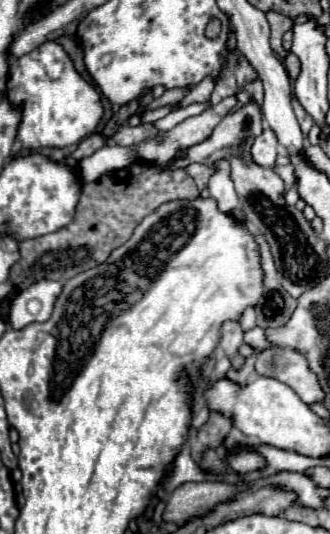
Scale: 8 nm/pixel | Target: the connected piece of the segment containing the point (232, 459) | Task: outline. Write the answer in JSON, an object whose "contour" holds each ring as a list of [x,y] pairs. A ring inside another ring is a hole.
{"contour":[[[240,451],[236,455],[230,455],[228,457],[228,463],[232,467],[232,471],[244,475],[244,473],[250,473],[250,471],[258,471],[264,467],[264,457],[254,453],[254,451]]]}

